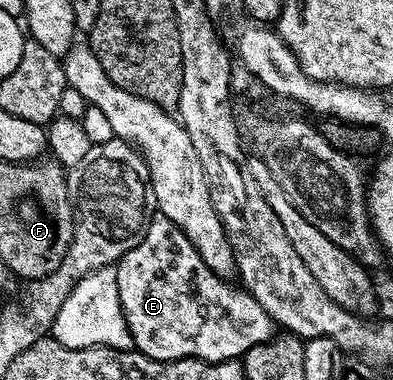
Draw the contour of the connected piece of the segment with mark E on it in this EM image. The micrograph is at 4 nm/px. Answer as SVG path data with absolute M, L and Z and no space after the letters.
M157 216L149 223L149 227L145 233L141 235L139 244L135 244L135 248L131 248L123 255L121 261L116 263L117 283L119 284L119 302L123 308L123 314L127 320L127 326L133 337L133 344L138 354L145 354L151 360L159 360L160 362L174 362L180 358L198 358L204 362L228 362L230 360L240 359L251 348L255 348L259 344L268 342L275 334L275 323L271 316L267 314L256 303L255 299L244 288L229 286L226 279L221 278L215 272L211 272L211 268L207 268L207 264L203 264L203 260L199 256L199 252L195 252L195 248L191 244L191 240L187 240L187 236L179 229L171 220Z

